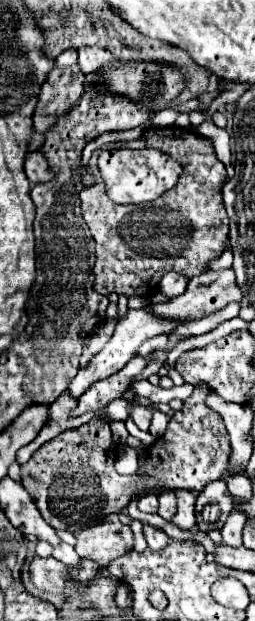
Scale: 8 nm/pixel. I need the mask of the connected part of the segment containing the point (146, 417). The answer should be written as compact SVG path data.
M134 406L130 418L136 422L136 426L138 426L140 430L146 432L148 426L150 426L150 420L152 420L152 412L150 412L148 408L144 408L144 406Z

